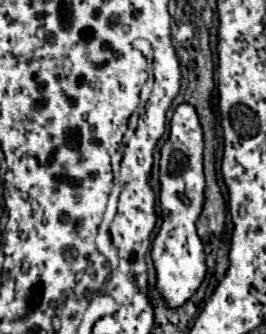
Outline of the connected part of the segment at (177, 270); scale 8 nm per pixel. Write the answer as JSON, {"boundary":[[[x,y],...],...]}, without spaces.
{"boundary":[[[180,104],[174,110],[172,122],[170,122],[170,138],[160,150],[160,154],[162,154],[162,158],[160,158],[160,206],[162,206],[164,222],[152,244],[152,260],[156,266],[156,274],[158,274],[156,286],[158,286],[158,292],[166,298],[170,308],[184,304],[196,292],[196,288],[202,284],[202,280],[206,276],[206,254],[204,254],[204,246],[196,232],[196,222],[198,222],[198,216],[204,206],[202,150],[204,150],[204,140],[202,140],[202,126],[200,126],[196,108],[192,104]]]}

